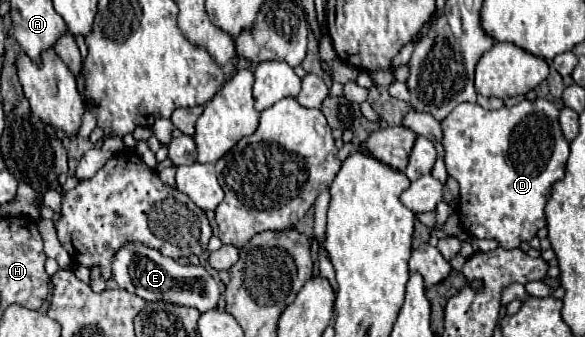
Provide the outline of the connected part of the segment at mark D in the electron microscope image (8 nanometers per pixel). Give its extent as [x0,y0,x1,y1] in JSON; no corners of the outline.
[441,99,569,249]

